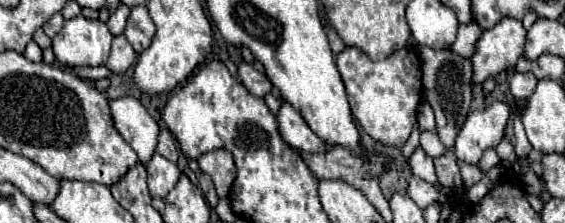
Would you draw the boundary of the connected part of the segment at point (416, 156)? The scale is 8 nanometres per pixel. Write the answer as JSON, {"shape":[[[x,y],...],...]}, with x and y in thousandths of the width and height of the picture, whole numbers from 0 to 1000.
{"shape":[[[736,659],[733,686],[726,695],[726,749],[729,749],[729,776],[768,821],[768,830],[779,830],[775,803],[772,803],[772,776],[768,776],[768,731],[765,713],[750,686],[747,659]]]}

